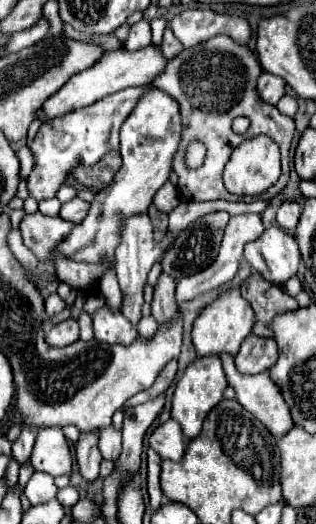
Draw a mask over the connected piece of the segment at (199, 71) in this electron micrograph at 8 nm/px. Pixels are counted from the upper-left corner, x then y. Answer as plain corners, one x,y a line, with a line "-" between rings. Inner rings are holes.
217,35
207,41
197,43
191,49
183,49
173,59
167,61
163,73
153,79
151,85
157,89
167,91
181,109
181,143
173,157
173,171
179,175
177,191
183,201
199,203
199,201
213,201
213,199
227,199
227,201
255,201
255,199
273,199
289,181
289,147
295,133
295,123
291,117
283,117
275,105
265,103
255,85
249,85
249,77
261,75
261,65
257,61
257,55
249,49
249,45
239,45
227,35
-
235,117
247,117
251,121
249,129
243,135
233,133
231,123
-
251,133
267,133
271,139
281,147
281,177
279,181
263,191
261,195
253,197
235,197
227,193
223,185
223,165
227,163
227,157
231,155
231,149
251,137
-
193,139
201,139
207,145
207,157
205,163
199,169
187,169
185,167
185,149
187,143

